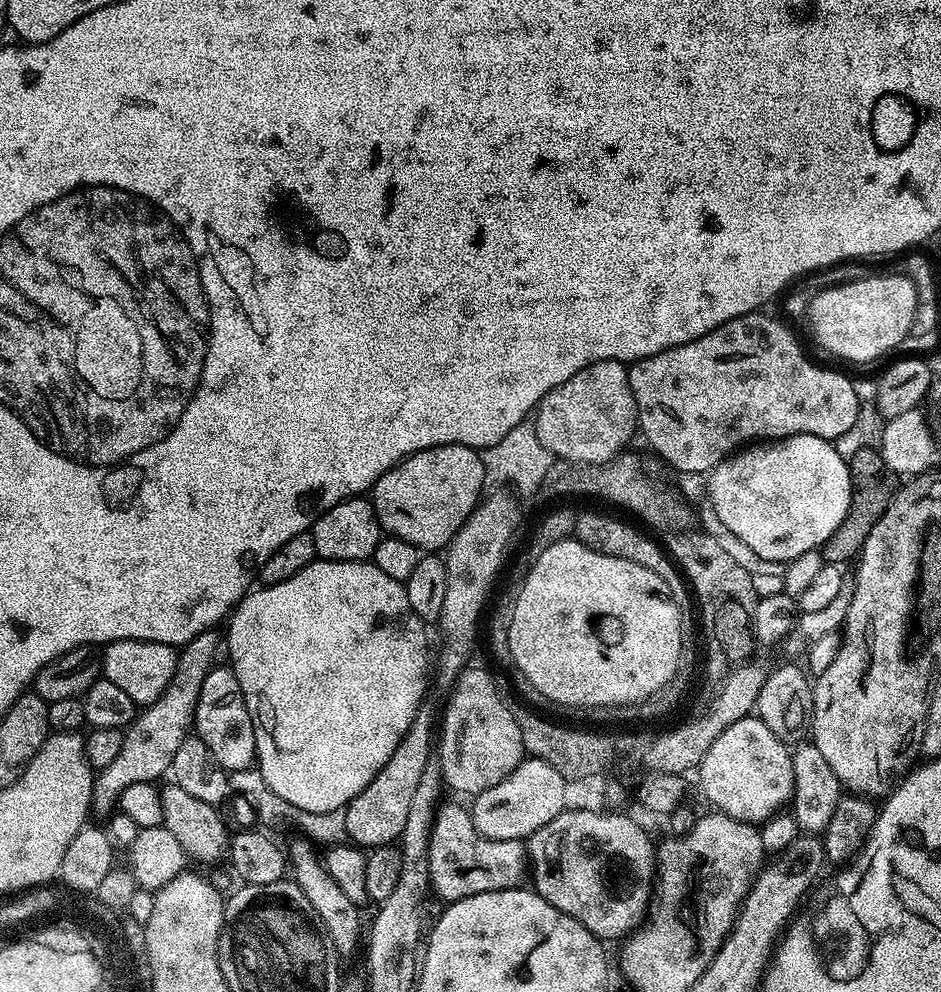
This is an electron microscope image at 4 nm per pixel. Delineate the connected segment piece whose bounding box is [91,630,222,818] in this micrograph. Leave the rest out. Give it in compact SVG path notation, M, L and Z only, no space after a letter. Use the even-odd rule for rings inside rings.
M209 630L190 638L176 654L174 675L170 678L170 686L154 703L147 705L136 719L123 729L122 750L118 750L114 762L110 766L99 769L92 781L91 811L107 817L117 807L126 786L134 782L151 784L167 777L170 762L174 762L174 753L178 746L193 731L198 706L198 690L202 690L202 682L206 682L206 674L214 666L213 649L221 638L221 633Z

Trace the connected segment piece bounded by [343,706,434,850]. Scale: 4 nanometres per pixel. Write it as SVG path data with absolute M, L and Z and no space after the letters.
M421 706L416 712L416 717L410 726L410 730L406 730L402 742L394 750L394 754L390 754L390 762L386 762L386 766L382 766L382 770L378 770L378 774L374 774L370 786L363 788L343 809L345 814L345 834L353 845L359 846L364 850L371 850L383 848L399 841L402 834L402 826L406 826L406 813L410 811L410 801L414 798L414 789L418 786L418 778L422 776L422 770L425 769L430 759L428 750L431 746L433 749L434 746L434 730L433 728L431 730L431 726L432 720L428 717L427 707Z

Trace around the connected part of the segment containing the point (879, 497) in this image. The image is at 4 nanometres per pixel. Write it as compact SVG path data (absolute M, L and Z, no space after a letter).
M874 448L858 450L858 454L848 460L848 473L852 475L852 497L846 510L846 518L842 518L838 530L834 530L834 534L830 534L830 538L822 546L823 559L827 563L841 566L847 565L847 560L855 561L859 557L870 530L874 530L886 506L890 506L892 495L898 487L896 473L889 470L879 451Z

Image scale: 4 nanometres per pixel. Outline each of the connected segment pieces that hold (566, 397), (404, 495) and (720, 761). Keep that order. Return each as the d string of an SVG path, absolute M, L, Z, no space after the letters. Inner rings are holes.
M603 360L578 370L574 378L566 378L562 386L550 390L541 398L534 412L534 423L538 438L542 438L542 446L546 446L553 457L571 460L574 464L601 464L614 459L631 445L628 443L632 435L638 432L636 403L630 390L628 368L619 360Z
M447 444L416 452L395 464L372 485L370 499L380 527L387 535L402 538L432 554L451 544L458 529L480 503L484 484L483 455L470 446Z
M755 715L730 725L706 750L698 769L700 788L715 811L747 824L763 825L792 799L794 770L789 745Z

